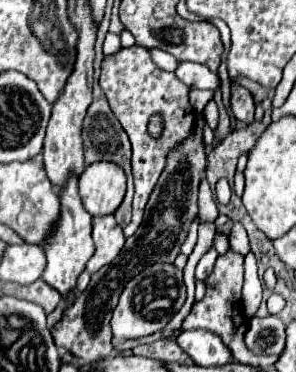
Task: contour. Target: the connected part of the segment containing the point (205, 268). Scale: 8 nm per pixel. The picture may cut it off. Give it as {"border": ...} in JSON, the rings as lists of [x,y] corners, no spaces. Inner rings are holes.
{"border":[[[210,247],[210,249],[206,251],[206,255],[204,255],[204,257],[198,261],[198,265],[196,265],[196,279],[202,279],[202,281],[204,281],[204,279],[212,273],[212,267],[214,267],[216,257],[218,257],[216,249]]]}

